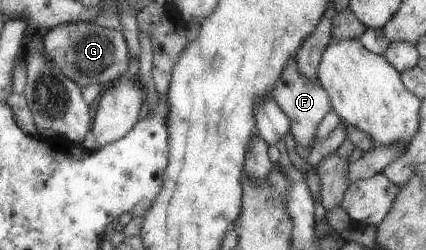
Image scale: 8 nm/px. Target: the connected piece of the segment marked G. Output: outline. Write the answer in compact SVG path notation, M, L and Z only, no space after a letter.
M71 22L52 27L49 31L44 31L42 36L46 61L50 61L50 65L80 88L91 83L106 87L118 80L128 69L128 49L118 30L105 29L88 22Z

